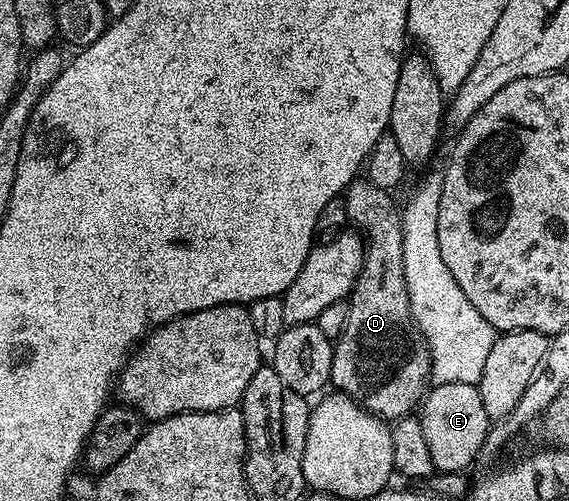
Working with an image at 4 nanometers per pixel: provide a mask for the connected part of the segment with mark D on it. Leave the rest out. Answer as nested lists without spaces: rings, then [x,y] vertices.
[[[365,177],[354,179],[344,192],[347,220],[364,236],[366,256],[362,271],[350,290],[348,302],[350,316],[344,325],[344,333],[334,343],[332,373],[330,383],[341,394],[355,399],[361,407],[378,416],[379,419],[393,421],[409,415],[421,404],[428,391],[430,355],[426,342],[418,334],[413,319],[410,318],[408,285],[404,281],[404,245],[402,244],[402,216],[399,204],[394,204],[395,196],[381,191],[376,184]]]

